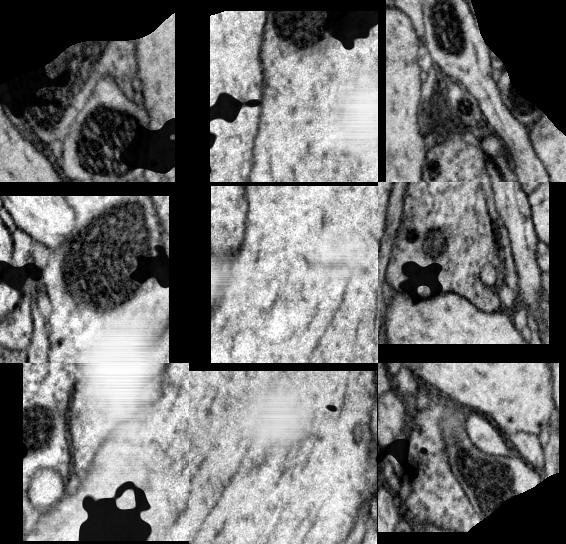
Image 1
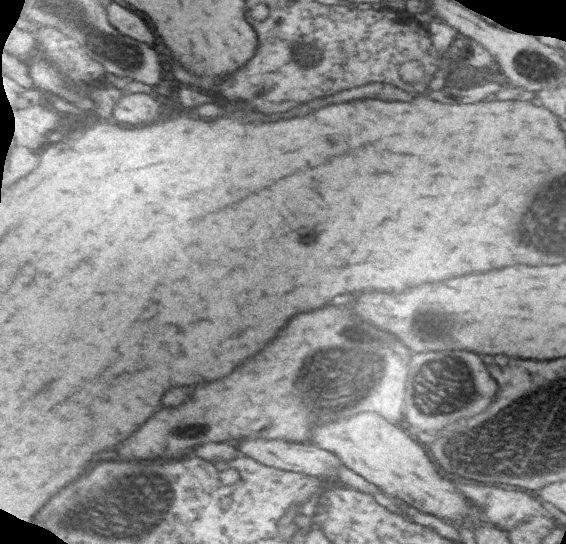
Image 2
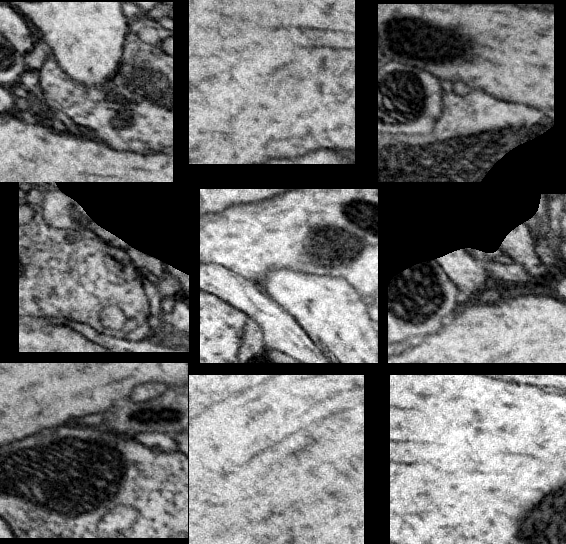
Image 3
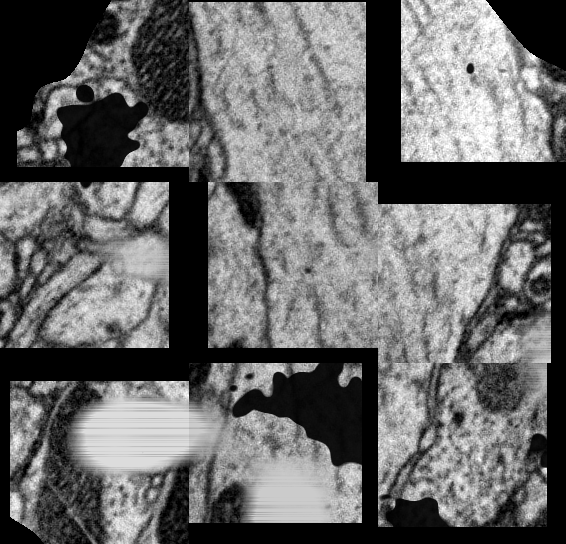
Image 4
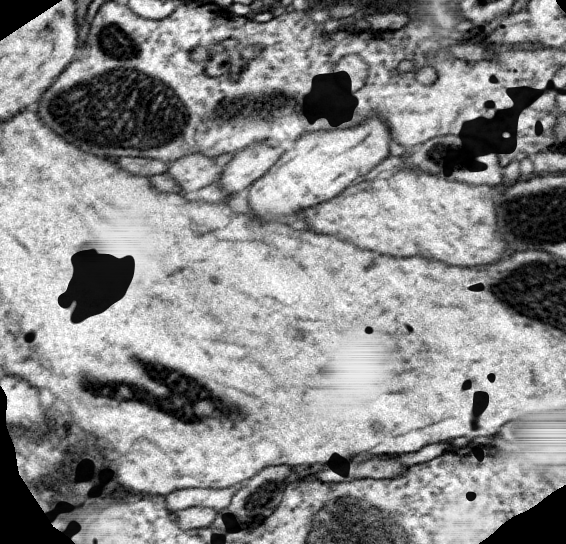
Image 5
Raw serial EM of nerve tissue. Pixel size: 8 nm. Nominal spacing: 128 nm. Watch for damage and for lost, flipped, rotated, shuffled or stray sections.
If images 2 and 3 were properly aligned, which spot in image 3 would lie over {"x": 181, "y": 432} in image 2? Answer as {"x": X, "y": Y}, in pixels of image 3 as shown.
{"x": 142, "y": 425}

